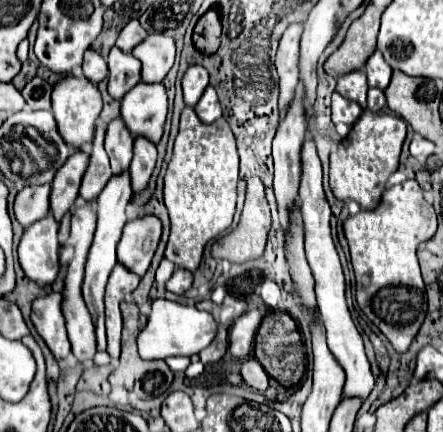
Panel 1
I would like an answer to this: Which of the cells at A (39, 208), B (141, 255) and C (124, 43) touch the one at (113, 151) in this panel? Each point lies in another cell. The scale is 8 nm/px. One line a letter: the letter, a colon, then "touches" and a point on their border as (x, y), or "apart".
A: apart
B: apart
C: apart

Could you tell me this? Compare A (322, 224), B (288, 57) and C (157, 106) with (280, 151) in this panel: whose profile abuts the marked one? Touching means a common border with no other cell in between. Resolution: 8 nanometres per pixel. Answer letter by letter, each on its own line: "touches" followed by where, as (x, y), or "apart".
A: touches (301, 172)
B: touches (290, 101)
C: apart

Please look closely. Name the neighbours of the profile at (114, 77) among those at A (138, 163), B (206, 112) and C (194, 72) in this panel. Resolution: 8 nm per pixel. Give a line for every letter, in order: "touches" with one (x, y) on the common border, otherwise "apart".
A: apart
B: apart
C: apart

